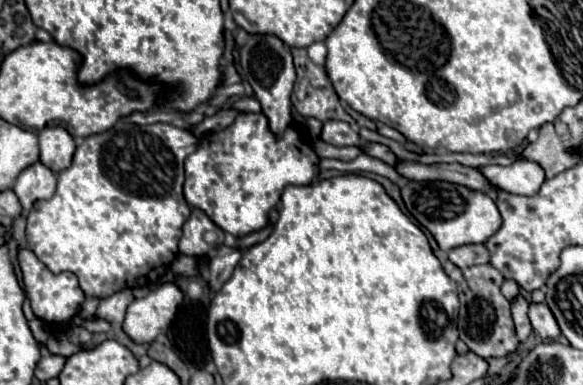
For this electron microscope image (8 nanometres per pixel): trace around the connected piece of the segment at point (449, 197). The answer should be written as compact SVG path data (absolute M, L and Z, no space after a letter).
M403 181L399 189L407 211L435 237L441 251L449 251L465 243L485 243L485 239L501 227L497 205L483 191L473 191L447 181Z

